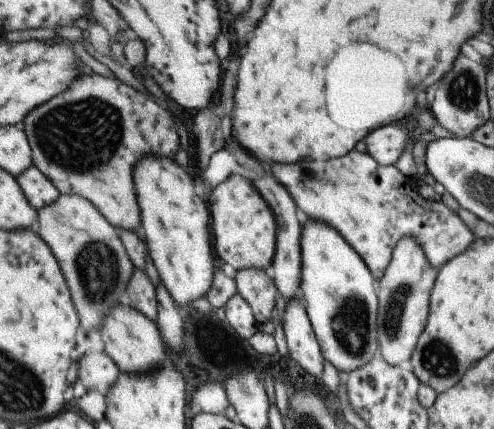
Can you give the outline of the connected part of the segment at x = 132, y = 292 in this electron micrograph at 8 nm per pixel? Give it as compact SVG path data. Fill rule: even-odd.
M134 268L129 286L126 288L129 294L131 305L143 312L149 318L157 321L157 296L155 296L155 286L151 278L143 272L143 269Z

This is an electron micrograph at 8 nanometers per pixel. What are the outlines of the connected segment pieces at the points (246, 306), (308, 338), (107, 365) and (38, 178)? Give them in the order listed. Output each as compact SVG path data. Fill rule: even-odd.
M238 292L225 304L227 322L242 337L250 340L259 331L259 320L255 318L251 305Z
M293 297L286 301L282 318L289 357L295 360L307 374L320 380L322 362L325 360L320 353L301 297Z
M91 353L81 356L81 382L87 389L97 389L107 398L107 388L114 385L118 379L119 365L109 356L109 353Z
M34 164L23 171L17 180L22 186L23 192L28 196L30 203L39 211L44 206L55 203L62 195L51 182L51 179L47 178L41 169Z

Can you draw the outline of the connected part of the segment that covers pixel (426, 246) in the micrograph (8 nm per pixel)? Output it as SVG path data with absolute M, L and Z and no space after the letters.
M346 152L343 156L319 162L271 164L271 166L277 180L287 186L287 190L291 192L303 214L307 218L327 223L331 228L342 233L347 244L350 244L351 248L362 257L365 266L376 280L382 275L394 244L401 237L413 237L421 245L428 263L436 269L443 266L450 258L462 253L477 238L442 202L427 201L419 196L416 176L405 176L394 165L381 166L367 153Z

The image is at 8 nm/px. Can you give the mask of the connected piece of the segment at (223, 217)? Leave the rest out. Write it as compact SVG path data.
M233 174L217 186L211 200L211 216L215 226L215 248L221 261L237 271L248 268L264 269L273 264L278 248L278 226L267 202L259 196L247 178Z

